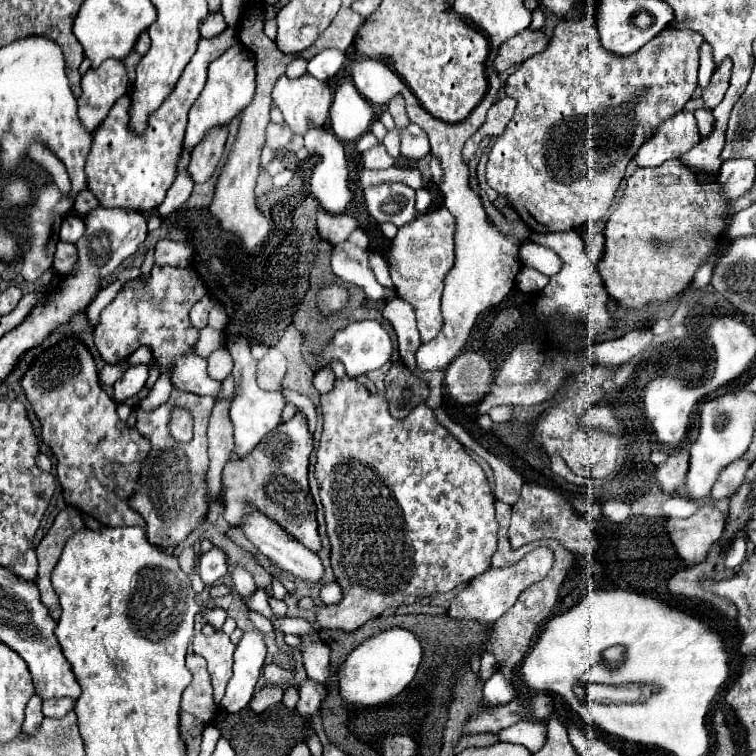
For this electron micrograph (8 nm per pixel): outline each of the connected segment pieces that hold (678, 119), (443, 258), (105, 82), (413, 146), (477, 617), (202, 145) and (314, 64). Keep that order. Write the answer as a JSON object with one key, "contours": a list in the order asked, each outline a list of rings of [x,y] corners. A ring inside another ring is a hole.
{"contours":[[[[680,111],[668,121],[664,121],[654,135],[642,145],[636,155],[640,167],[660,167],[668,159],[678,159],[686,155],[692,147],[702,141],[696,119],[690,111]]],[[[442,207],[434,213],[420,215],[410,225],[400,227],[388,251],[388,265],[394,289],[398,297],[402,297],[414,307],[422,343],[428,343],[432,337],[436,337],[440,329],[438,301],[444,289],[444,277],[454,265],[454,233],[456,233],[456,219],[446,207]]],[[[104,61],[100,69],[90,69],[82,77],[78,117],[82,127],[92,133],[108,115],[110,107],[128,91],[128,75],[122,61]]],[[[408,123],[404,129],[400,129],[400,143],[402,143],[400,151],[408,159],[422,159],[430,153],[430,143],[426,133],[414,123]]],[[[538,547],[510,567],[500,567],[500,569],[492,567],[488,573],[482,573],[480,577],[470,581],[468,587],[462,589],[450,601],[448,615],[452,619],[472,619],[472,621],[478,621],[478,623],[492,625],[516,603],[516,599],[522,591],[526,591],[530,585],[542,581],[550,573],[552,563],[554,563],[554,551],[548,549],[548,547]]],[[[228,125],[210,129],[206,137],[194,147],[190,161],[190,175],[194,177],[196,183],[204,183],[214,173],[224,151],[226,135],[228,135]]],[[[324,49],[314,59],[308,61],[308,71],[314,77],[326,81],[326,79],[334,77],[340,71],[340,67],[344,65],[344,61],[346,61],[346,53],[342,53],[338,49]]]]}

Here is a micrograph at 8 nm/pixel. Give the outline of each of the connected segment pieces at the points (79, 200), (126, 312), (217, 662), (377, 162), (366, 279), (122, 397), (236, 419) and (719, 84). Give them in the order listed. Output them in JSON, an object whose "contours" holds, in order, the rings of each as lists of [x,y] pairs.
{"contours":[[[[88,189],[80,192],[73,205],[73,210],[80,215],[87,215],[90,211],[94,210],[99,205],[98,200]]],[[[154,265],[150,279],[128,281],[116,299],[106,305],[100,313],[100,321],[94,329],[94,343],[98,353],[106,363],[116,363],[132,355],[140,345],[150,345],[154,359],[162,365],[162,371],[174,363],[172,383],[182,385],[182,389],[198,395],[220,395],[220,381],[214,381],[206,373],[206,361],[192,355],[190,349],[198,337],[198,331],[192,327],[188,313],[196,301],[206,293],[202,279],[196,277],[192,269],[178,267],[158,267]]],[[[222,631],[206,637],[196,635],[192,641],[192,649],[196,655],[202,655],[207,661],[208,672],[210,673],[212,687],[214,687],[214,701],[216,705],[224,697],[224,689],[232,677],[232,653],[234,645],[230,637]]],[[[382,143],[364,151],[362,161],[364,161],[364,167],[368,167],[368,169],[388,169],[394,165],[394,159],[386,153]]],[[[344,241],[342,245],[334,245],[334,253],[332,253],[332,271],[344,279],[350,281],[358,287],[362,287],[366,291],[366,297],[376,299],[376,301],[390,301],[396,297],[394,289],[382,287],[372,271],[368,269],[368,251],[350,245],[348,241]]],[[[132,365],[122,379],[114,383],[114,403],[124,403],[136,397],[136,393],[142,391],[146,379],[148,379],[150,365]]],[[[232,337],[228,339],[226,347],[230,349],[232,359],[234,359],[232,375],[236,383],[234,401],[230,407],[230,419],[234,425],[234,455],[244,457],[262,441],[264,435],[268,435],[282,423],[282,411],[286,407],[286,399],[283,397],[282,389],[275,393],[264,391],[256,385],[256,361],[250,355],[250,345],[246,339]]],[[[724,59],[718,65],[718,69],[714,71],[708,87],[702,91],[702,99],[704,99],[708,109],[714,109],[722,101],[722,97],[726,95],[726,89],[730,83],[730,73],[732,73],[732,61]]]]}

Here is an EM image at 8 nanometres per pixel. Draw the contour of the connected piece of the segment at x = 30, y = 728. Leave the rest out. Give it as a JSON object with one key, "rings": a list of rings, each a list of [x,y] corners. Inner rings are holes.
{"rings":[[[34,695],[28,705],[26,705],[26,719],[22,723],[22,735],[30,737],[38,731],[38,727],[44,721],[44,713],[42,713],[42,699],[38,695]]]}

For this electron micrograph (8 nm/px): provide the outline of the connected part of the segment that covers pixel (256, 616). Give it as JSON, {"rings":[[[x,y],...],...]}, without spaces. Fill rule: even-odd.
{"rings":[[[249,610],[248,617],[254,627],[264,633],[271,633],[274,631],[274,627],[270,620],[256,611]]]}

